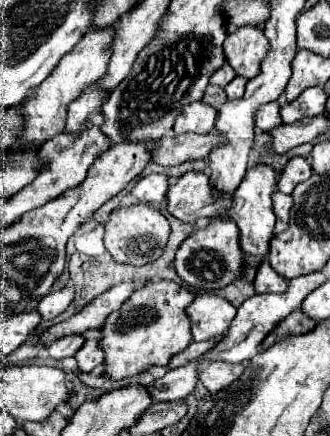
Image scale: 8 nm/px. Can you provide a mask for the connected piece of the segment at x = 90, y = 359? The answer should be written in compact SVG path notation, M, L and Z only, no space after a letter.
M168 279L148 281L142 289L138 289L138 293L134 293L134 297L130 297L130 301L126 301L126 305L122 305L118 313L112 313L108 317L102 329L102 341L86 339L86 343L74 355L78 361L78 369L82 373L88 373L104 363L108 377L124 379L152 365L166 367L174 353L180 353L192 343L192 333L190 333L192 321L190 317L186 317L188 315L186 307L194 299L196 299L196 293L192 293L190 289L174 281L168 281Z

